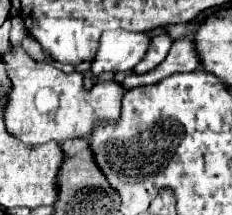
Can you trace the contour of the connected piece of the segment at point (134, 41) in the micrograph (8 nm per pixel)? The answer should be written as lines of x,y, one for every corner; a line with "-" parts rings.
107,31
101,35
97,55
91,63
91,73
101,75
107,71
131,71
147,53
149,37
131,31

